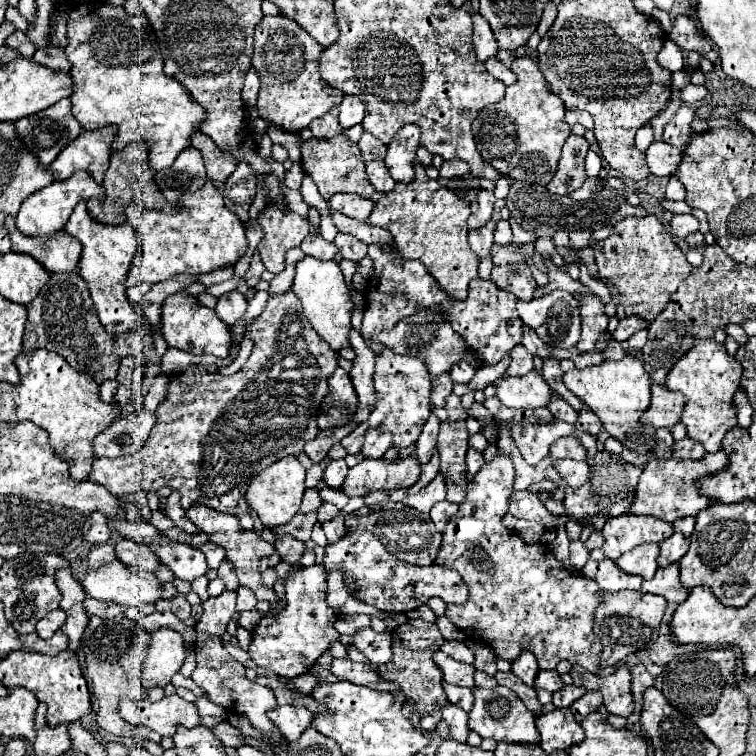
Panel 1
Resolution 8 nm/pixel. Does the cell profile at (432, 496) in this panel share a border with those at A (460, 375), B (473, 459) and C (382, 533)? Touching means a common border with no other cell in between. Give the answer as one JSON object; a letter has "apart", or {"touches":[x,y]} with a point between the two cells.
{"A":"apart","B":"apart","C":{"touches":[414,508]}}

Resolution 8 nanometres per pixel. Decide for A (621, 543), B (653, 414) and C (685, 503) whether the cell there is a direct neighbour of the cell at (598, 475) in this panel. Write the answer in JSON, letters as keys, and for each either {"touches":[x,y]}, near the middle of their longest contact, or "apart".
{"A":{"touches":[615,515]},"B":"apart","C":{"touches":[634,491]}}

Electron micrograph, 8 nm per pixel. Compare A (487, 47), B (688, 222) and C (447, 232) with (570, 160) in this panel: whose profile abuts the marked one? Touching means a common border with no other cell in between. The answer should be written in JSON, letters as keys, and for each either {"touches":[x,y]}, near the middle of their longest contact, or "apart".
{"A":"apart","B":"apart","C":"apart"}

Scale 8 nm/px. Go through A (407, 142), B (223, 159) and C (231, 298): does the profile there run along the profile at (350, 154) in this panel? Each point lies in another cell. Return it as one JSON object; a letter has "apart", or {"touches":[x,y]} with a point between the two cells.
{"A":"apart","B":"apart","C":"apart"}

